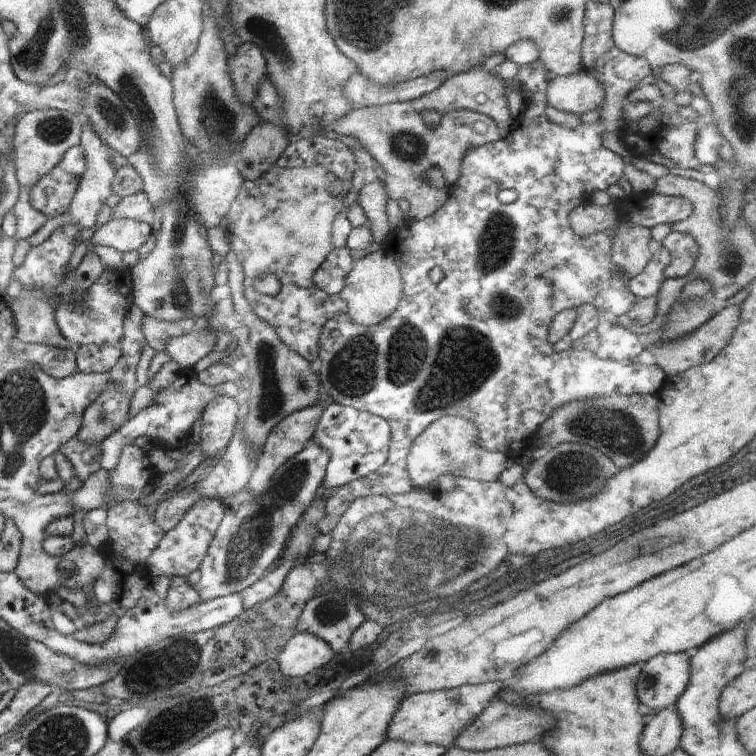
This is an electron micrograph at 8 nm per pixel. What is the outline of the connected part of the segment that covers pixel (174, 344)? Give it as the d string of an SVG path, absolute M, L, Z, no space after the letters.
M204 330L204 334L186 334L170 338L165 344L165 353L177 362L182 371L191 371L196 363L212 350L224 351L230 344L230 332L222 332L218 337Z

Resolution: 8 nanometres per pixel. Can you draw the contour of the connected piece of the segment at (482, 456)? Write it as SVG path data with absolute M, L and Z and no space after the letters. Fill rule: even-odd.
M452 415L438 418L428 428L418 434L406 456L406 472L412 480L414 487L429 488L442 474L454 474L454 476L467 477L481 482L496 482L500 476L513 466L517 458L499 451L484 450L476 442L476 424L466 418Z

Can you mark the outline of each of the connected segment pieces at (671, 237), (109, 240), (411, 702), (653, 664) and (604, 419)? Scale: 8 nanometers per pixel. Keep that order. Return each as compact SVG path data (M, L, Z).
M672 231L662 243L650 240L649 249L652 253L662 246L670 253L670 260L665 268L665 278L673 279L690 275L700 250L696 240L690 234L679 231Z
M113 218L89 239L91 245L103 245L118 251L137 251L149 240L152 228L146 222L126 218Z
M495 681L452 689L444 688L437 692L407 694L393 715L388 726L387 738L410 743L434 743L445 749L452 748L456 738L467 729L467 726L472 726L472 722L476 722L482 710L494 701L504 687L504 683Z
M660 653L642 667L636 698L656 712L675 704L690 680L691 653Z
M618 393L604 398L576 400L560 406L538 430L538 438L518 458L526 466L523 478L540 500L574 504L596 498L618 469L643 459L659 439L658 399L652 394Z

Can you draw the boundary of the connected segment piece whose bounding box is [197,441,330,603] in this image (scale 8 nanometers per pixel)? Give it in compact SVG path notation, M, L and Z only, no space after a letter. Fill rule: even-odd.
M312 441L296 457L278 468L262 496L255 497L246 487L232 498L232 502L225 504L220 527L198 569L201 575L197 585L199 602L243 592L253 586L276 560L280 560L290 532L314 501L316 490L324 483L329 461L328 450ZM251 507L257 510L251 510Z

